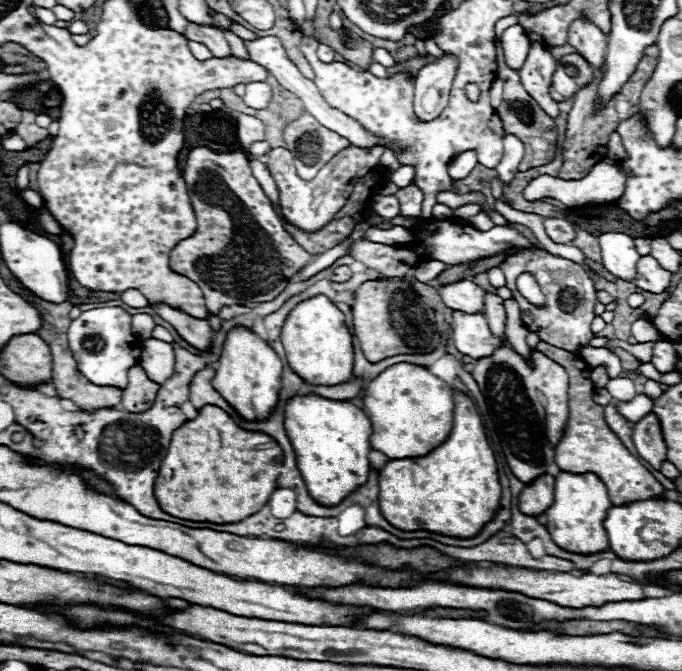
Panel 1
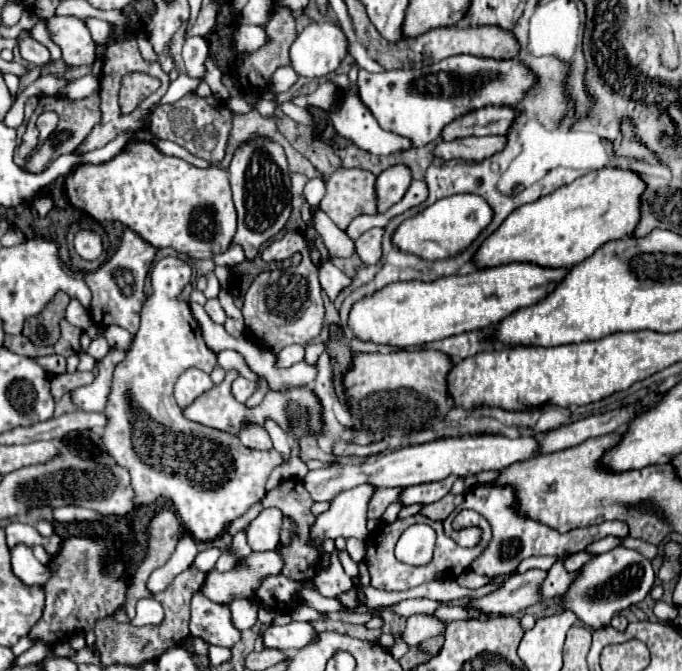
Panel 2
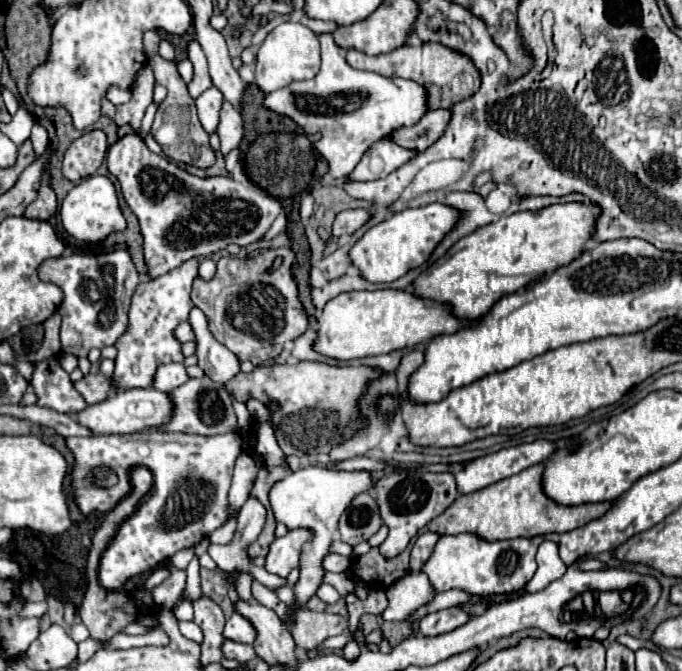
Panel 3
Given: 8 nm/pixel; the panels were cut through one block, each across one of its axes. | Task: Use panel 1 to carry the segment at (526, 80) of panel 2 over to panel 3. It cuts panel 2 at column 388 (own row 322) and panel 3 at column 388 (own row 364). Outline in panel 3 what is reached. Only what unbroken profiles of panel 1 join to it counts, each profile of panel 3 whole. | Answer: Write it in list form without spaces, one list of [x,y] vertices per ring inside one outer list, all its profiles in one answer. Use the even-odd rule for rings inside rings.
[[[320,34],[320,46],[322,46],[320,72],[312,80],[290,82],[288,86],[266,94],[262,106],[266,110],[292,118],[298,126],[302,126],[304,132],[310,138],[314,138],[312,140],[314,148],[326,158],[330,166],[328,174],[332,178],[342,178],[354,170],[358,160],[364,156],[364,152],[374,142],[378,142],[380,138],[386,138],[394,128],[414,124],[414,120],[420,120],[426,114],[426,92],[422,92],[422,88],[418,88],[418,84],[414,84],[412,80],[384,78],[384,76],[378,76],[376,72],[364,72],[364,70],[350,68],[350,64],[346,64],[344,50],[334,44],[330,34]]]

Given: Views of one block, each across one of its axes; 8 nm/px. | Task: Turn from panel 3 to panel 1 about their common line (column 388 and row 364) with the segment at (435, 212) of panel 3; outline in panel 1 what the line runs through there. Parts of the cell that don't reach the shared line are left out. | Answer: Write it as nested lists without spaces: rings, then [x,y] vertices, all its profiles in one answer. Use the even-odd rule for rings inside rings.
[[[238,326],[226,334],[212,386],[238,410],[244,420],[258,420],[266,418],[278,404],[278,394],[282,388],[280,376],[282,362],[270,344],[264,342],[256,332]]]

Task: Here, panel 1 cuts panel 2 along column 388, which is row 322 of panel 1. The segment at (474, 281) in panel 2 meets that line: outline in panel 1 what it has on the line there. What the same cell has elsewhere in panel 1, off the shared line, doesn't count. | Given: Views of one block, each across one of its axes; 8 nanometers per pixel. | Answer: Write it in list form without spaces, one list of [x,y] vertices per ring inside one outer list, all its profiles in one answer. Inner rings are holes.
[[[324,294],[296,304],[282,326],[282,344],[290,368],[310,384],[340,384],[352,378],[352,334],[344,324],[344,314]]]

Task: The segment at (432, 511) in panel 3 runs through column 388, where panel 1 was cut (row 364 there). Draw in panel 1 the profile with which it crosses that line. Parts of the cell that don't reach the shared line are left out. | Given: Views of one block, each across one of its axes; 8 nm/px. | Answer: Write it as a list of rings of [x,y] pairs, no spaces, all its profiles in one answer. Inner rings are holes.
[[[498,344],[492,356],[478,358],[472,370],[488,410],[500,430],[500,442],[512,474],[530,484],[554,464],[554,448],[568,422],[568,374],[566,370],[538,350],[530,352],[532,366],[508,344]]]

